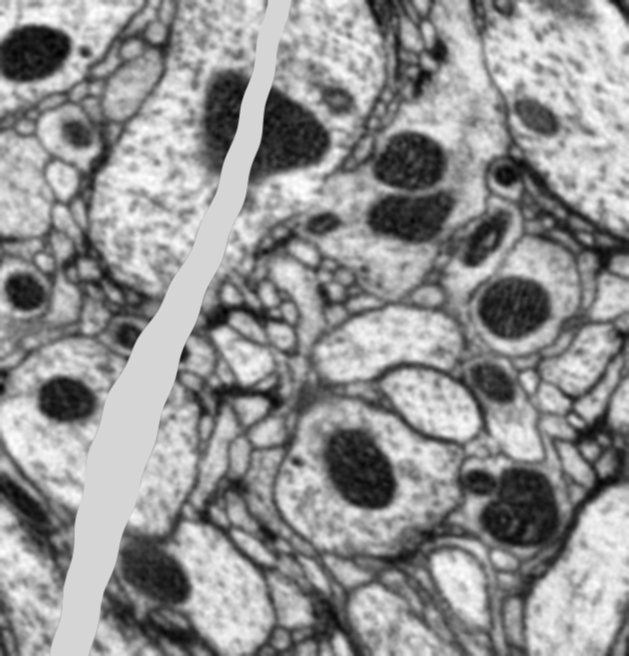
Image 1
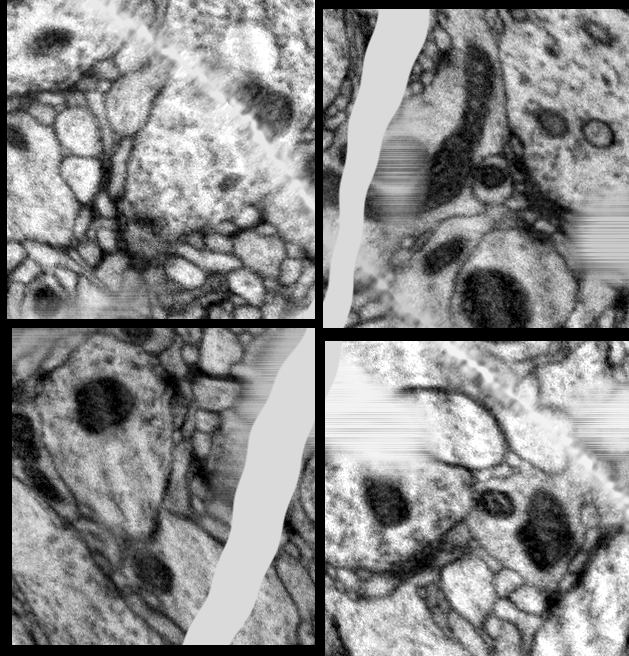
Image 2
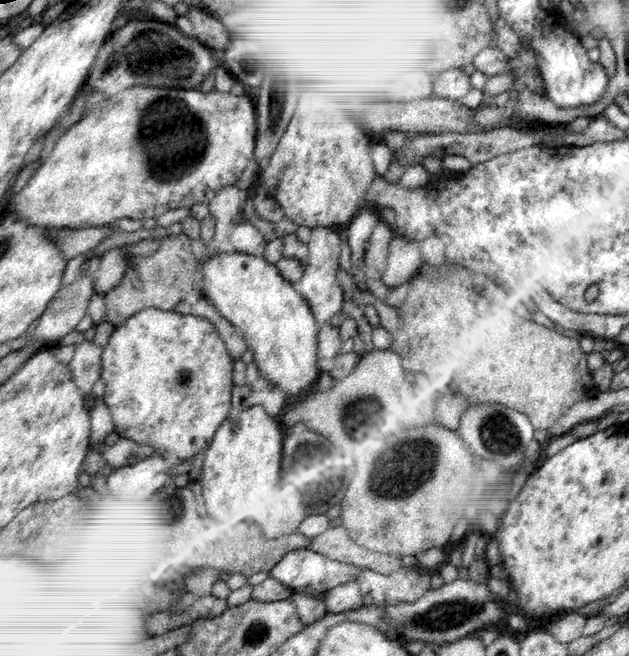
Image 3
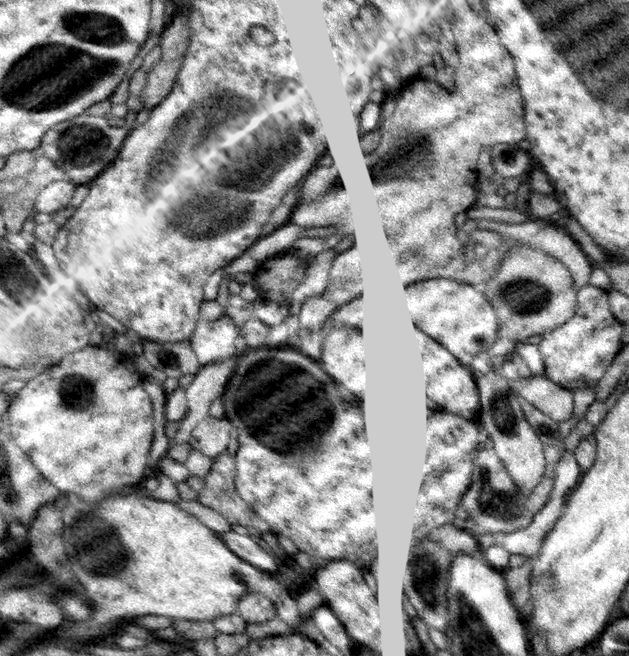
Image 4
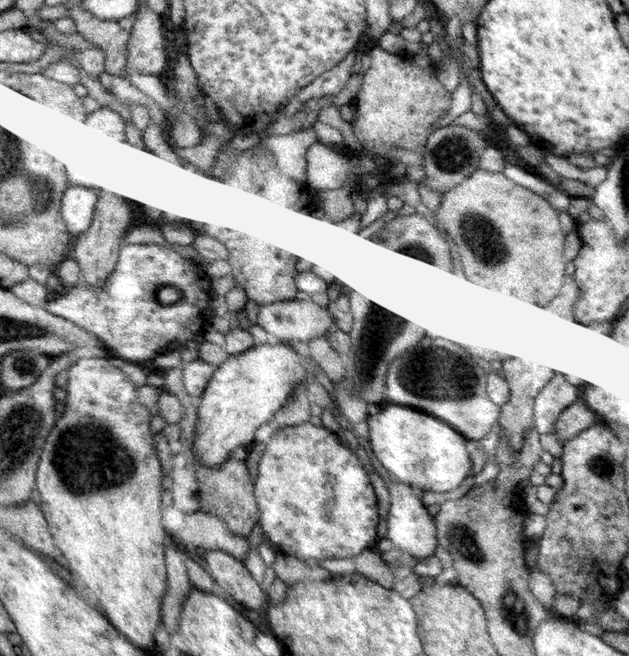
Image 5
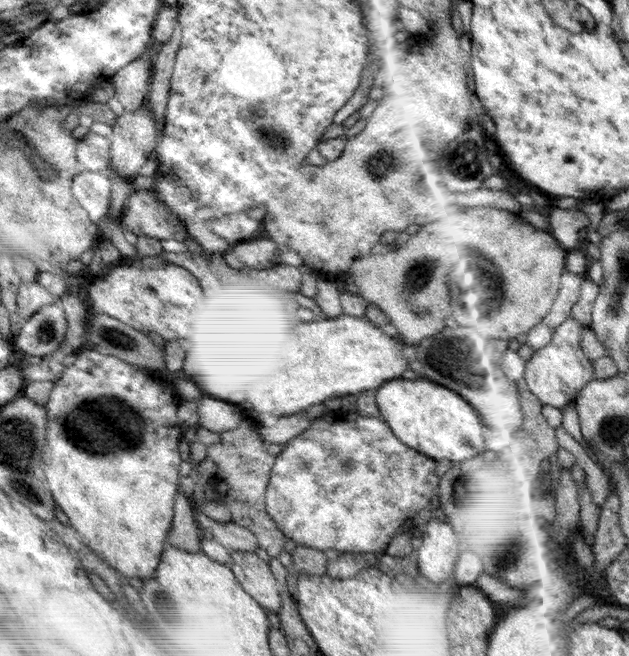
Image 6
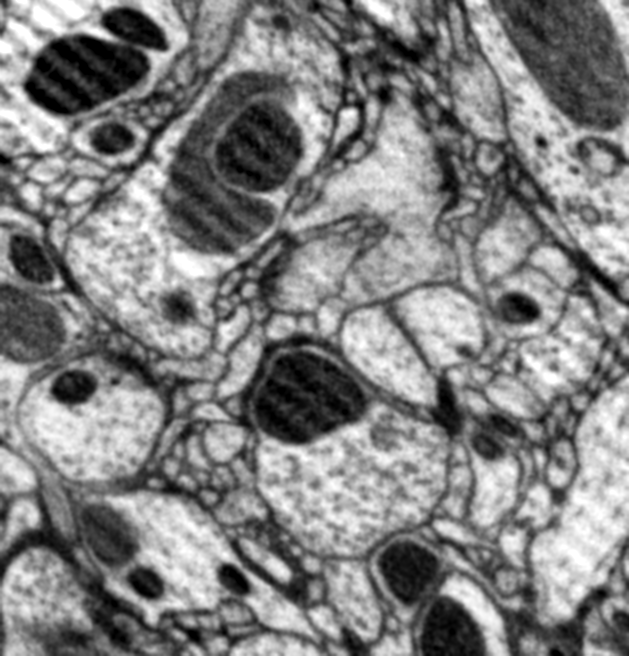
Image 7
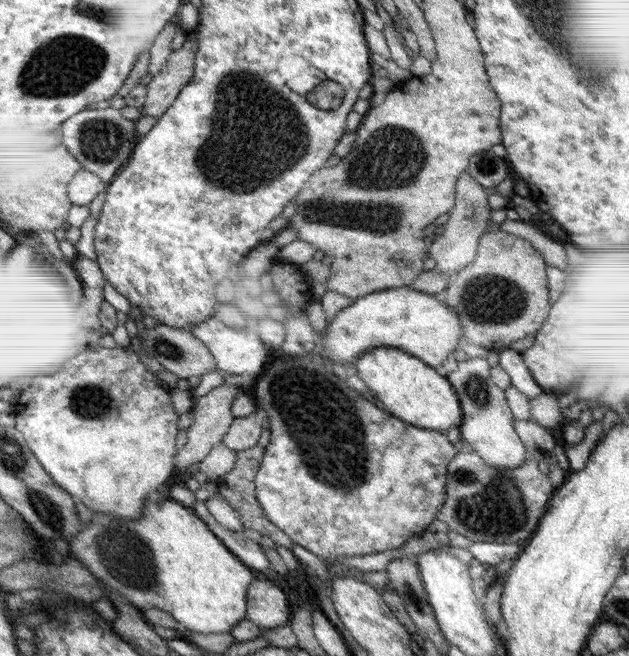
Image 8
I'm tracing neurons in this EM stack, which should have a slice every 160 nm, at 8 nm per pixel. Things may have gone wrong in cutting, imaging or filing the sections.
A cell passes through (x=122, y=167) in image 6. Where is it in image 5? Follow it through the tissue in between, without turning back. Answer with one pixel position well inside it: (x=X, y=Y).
(x=96, y=250)

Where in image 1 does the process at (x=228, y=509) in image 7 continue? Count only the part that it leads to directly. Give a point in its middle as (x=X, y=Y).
(x=256, y=489)

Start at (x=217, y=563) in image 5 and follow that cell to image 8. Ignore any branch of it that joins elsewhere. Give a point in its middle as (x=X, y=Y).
(x=267, y=608)

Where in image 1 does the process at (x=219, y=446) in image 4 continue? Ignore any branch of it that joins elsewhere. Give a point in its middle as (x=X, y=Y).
(x=268, y=433)

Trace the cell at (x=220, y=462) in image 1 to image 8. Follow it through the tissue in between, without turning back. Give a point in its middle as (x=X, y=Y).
(x=212, y=416)

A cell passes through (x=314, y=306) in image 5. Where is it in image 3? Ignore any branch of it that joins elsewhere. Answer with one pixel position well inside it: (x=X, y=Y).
(x=318, y=285)

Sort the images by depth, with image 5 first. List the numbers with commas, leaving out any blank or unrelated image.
5, 3, 6, 2, 1, 8, 4, 7

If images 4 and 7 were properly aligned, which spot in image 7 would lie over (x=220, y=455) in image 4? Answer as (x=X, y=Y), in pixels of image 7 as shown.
(x=240, y=455)

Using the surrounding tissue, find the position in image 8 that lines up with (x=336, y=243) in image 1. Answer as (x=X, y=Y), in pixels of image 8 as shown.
(x=312, y=236)

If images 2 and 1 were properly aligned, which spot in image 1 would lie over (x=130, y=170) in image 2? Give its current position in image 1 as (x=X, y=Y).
(x=116, y=174)

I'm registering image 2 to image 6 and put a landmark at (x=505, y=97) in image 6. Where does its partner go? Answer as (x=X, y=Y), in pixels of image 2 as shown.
(x=532, y=115)

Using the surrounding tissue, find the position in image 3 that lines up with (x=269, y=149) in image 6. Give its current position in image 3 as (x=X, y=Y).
(x=484, y=256)

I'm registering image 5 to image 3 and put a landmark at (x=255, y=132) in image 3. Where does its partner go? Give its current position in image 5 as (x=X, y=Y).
(x=100, y=361)

